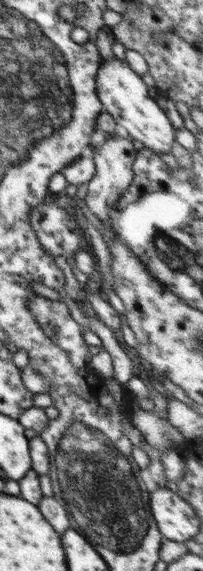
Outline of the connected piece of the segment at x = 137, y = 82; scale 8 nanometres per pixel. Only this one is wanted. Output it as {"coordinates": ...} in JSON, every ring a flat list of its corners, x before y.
{"coordinates":[[114,56,103,60,97,73,97,92,103,111,110,113,122,131,142,143,146,148,158,153,171,153,175,142,175,129,156,100,148,94,148,87,142,78,125,60]]}

